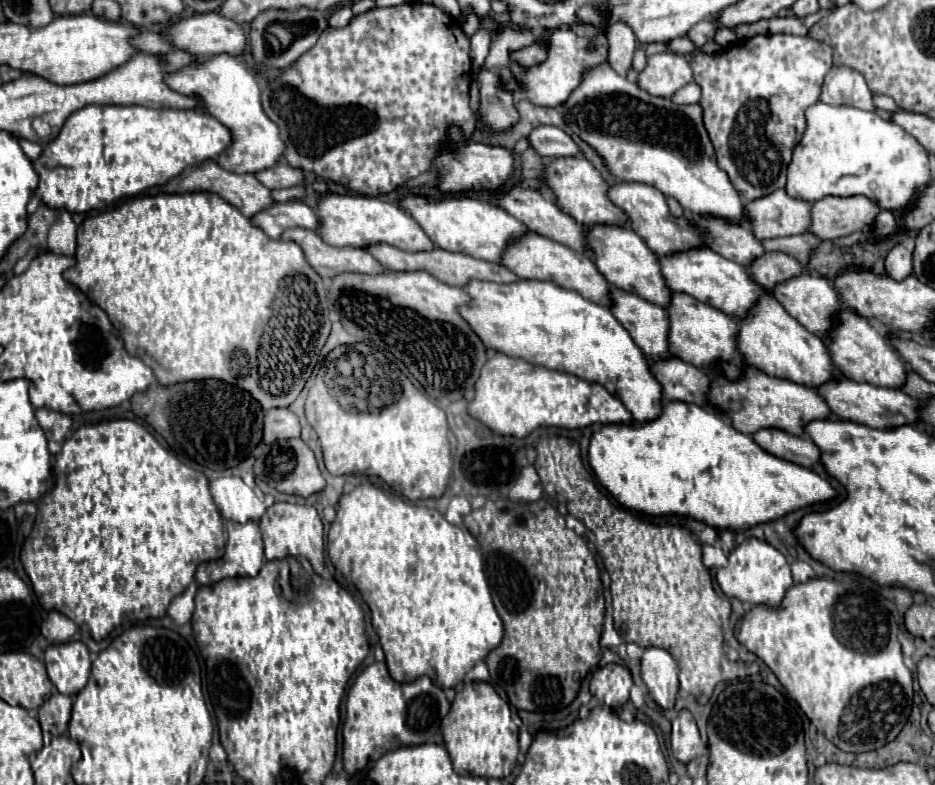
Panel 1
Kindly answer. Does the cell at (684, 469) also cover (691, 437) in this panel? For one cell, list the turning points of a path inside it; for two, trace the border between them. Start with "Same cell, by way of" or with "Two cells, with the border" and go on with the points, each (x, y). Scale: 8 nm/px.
Same cell, by way of (684, 453)

